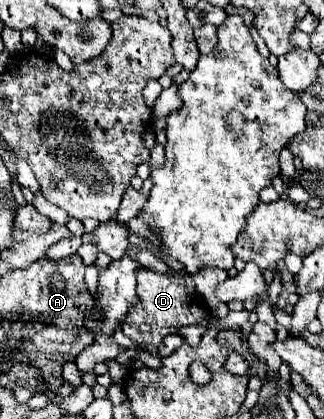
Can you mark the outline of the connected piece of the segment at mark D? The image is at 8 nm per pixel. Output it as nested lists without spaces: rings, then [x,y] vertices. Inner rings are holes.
[[[141,269],[137,273],[137,293],[141,297],[141,303],[135,305],[123,323],[123,333],[137,345],[155,345],[167,337],[179,333],[183,325],[201,323],[209,317],[207,309],[201,305],[191,305],[191,297],[185,291],[185,287],[175,279],[157,279],[159,275],[147,269]]]

